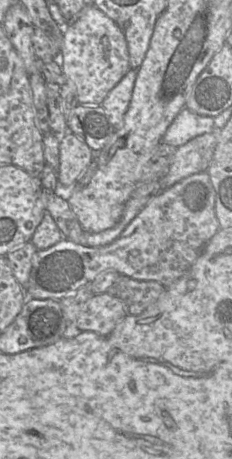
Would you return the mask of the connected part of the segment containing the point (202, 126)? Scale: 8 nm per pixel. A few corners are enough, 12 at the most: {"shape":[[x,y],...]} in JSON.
{"shape":[[184,107],[162,142],[180,147],[215,130],[214,117]]}

